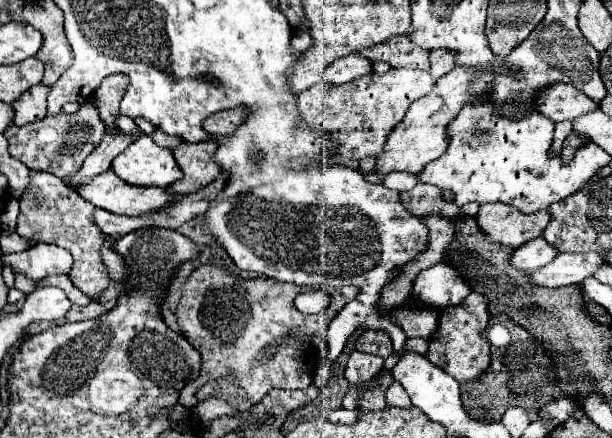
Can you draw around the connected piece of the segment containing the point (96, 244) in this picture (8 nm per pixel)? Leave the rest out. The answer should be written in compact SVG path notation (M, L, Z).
M30 171L30 189L20 199L20 215L16 223L16 231L20 237L28 237L34 241L48 241L58 247L68 249L74 255L74 267L70 271L70 281L82 289L90 299L100 297L100 293L108 287L108 273L104 273L104 265L100 259L100 249L104 245L102 233L92 223L94 205L82 199L76 191L68 189L66 183L52 173Z

